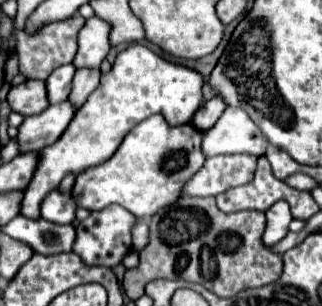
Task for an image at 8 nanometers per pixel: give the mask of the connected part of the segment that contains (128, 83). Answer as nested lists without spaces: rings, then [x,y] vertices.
[[[130,45],[128,49],[120,51],[112,69],[100,73],[100,85],[94,89],[86,103],[76,111],[74,121],[66,127],[62,137],[42,149],[38,155],[38,167],[30,185],[24,189],[24,197],[20,203],[22,217],[40,217],[40,203],[48,193],[58,189],[60,181],[74,173],[82,173],[90,167],[96,167],[108,161],[122,139],[136,127],[140,121],[150,117],[152,113],[162,113],[168,125],[186,125],[192,121],[194,113],[202,105],[202,75],[164,61],[156,53],[152,53],[144,45]]]

